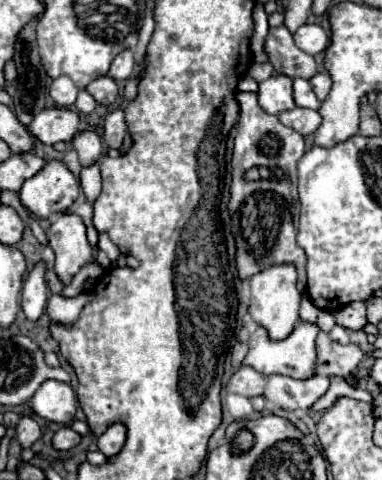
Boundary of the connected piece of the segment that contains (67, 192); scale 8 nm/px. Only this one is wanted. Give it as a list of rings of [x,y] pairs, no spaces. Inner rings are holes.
[[[51,160],[29,178],[19,190],[19,200],[37,218],[51,218],[65,212],[79,194],[75,176],[65,168],[63,162]]]

